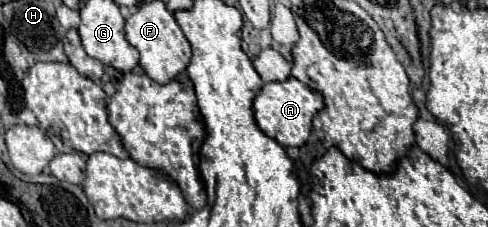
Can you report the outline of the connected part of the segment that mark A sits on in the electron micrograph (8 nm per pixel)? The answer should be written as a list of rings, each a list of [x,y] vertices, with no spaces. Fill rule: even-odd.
[[[288,78],[284,82],[268,82],[262,86],[260,94],[254,98],[254,116],[258,128],[274,138],[280,146],[302,146],[306,144],[312,130],[312,116],[322,108],[322,96],[302,84],[296,78]]]

